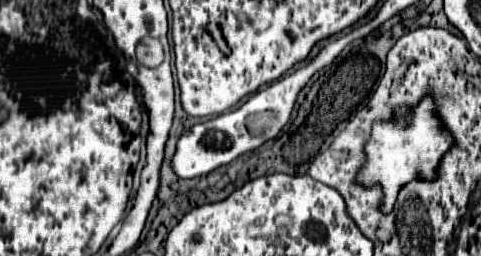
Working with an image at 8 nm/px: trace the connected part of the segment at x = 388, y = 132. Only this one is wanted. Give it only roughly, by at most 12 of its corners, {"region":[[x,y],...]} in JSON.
{"region":[[436,103],[394,107],[364,143],[360,187],[388,215],[410,181],[436,181],[454,145]]}

